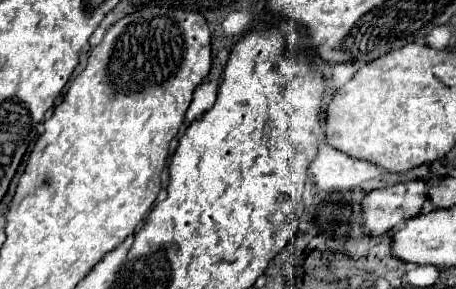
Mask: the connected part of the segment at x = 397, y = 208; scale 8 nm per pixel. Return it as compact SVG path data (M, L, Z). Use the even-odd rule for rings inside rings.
M409 180L399 182L389 188L371 190L363 198L363 226L369 236L379 236L395 226L399 226L403 220L409 220L417 216L427 202L425 194L425 180Z

